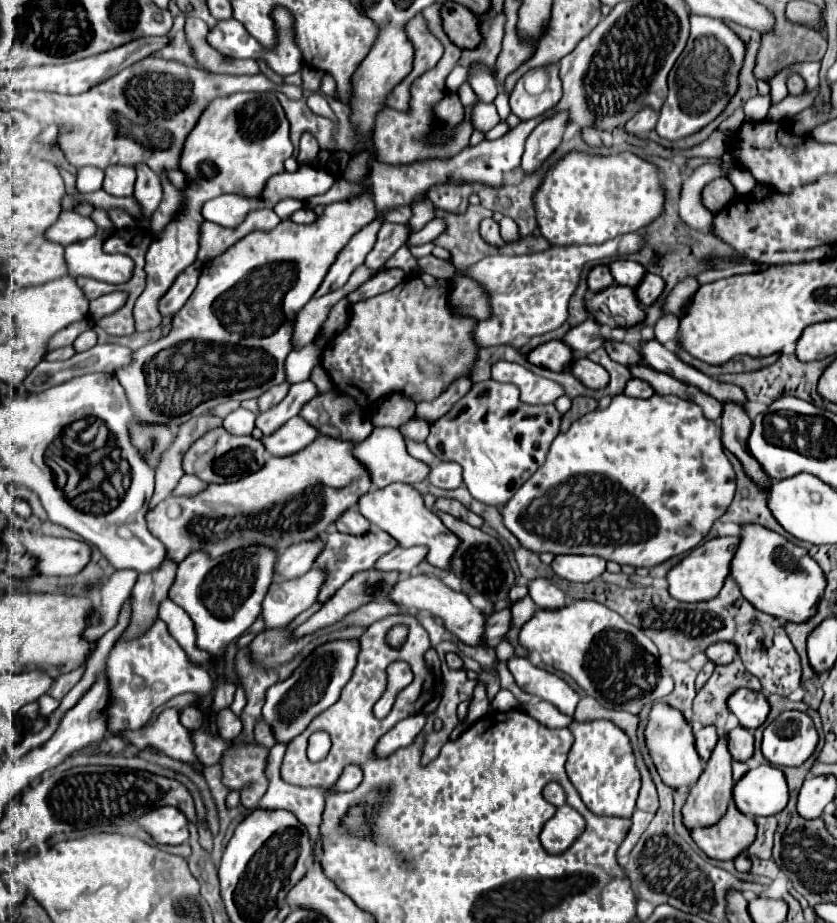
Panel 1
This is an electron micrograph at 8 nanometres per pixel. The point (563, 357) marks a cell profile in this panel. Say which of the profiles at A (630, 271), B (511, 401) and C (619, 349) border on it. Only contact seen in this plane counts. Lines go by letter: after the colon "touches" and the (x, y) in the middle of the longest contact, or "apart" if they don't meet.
A: apart
B: apart
C: apart

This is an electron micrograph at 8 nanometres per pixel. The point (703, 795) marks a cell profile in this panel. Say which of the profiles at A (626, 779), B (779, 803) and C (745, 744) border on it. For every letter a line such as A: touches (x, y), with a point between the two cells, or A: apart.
A: apart
B: touches (731, 792)
C: touches (727, 747)

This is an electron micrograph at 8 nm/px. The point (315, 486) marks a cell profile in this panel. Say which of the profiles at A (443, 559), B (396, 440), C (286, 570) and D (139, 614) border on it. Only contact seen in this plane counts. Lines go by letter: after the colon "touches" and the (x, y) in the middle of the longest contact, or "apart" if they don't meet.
A: touches (362, 495)
B: touches (363, 464)
C: touches (302, 542)
D: touches (171, 558)

